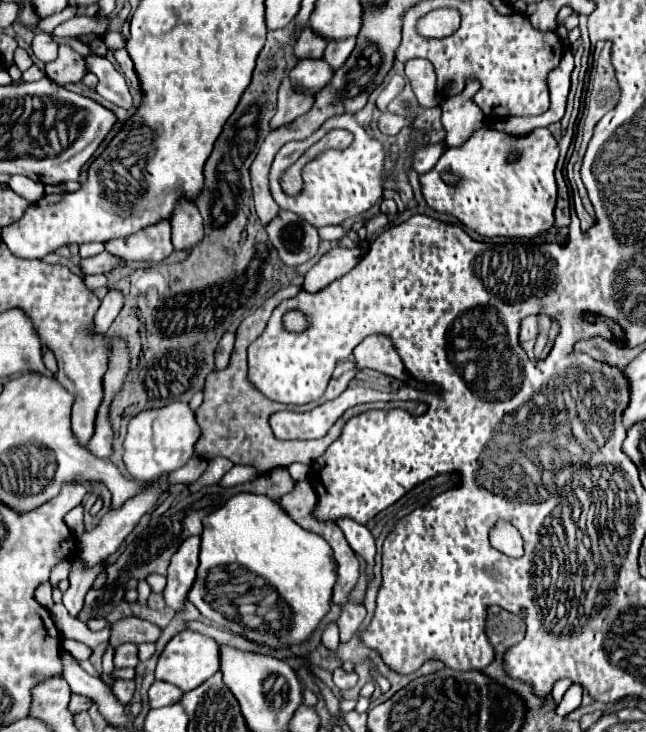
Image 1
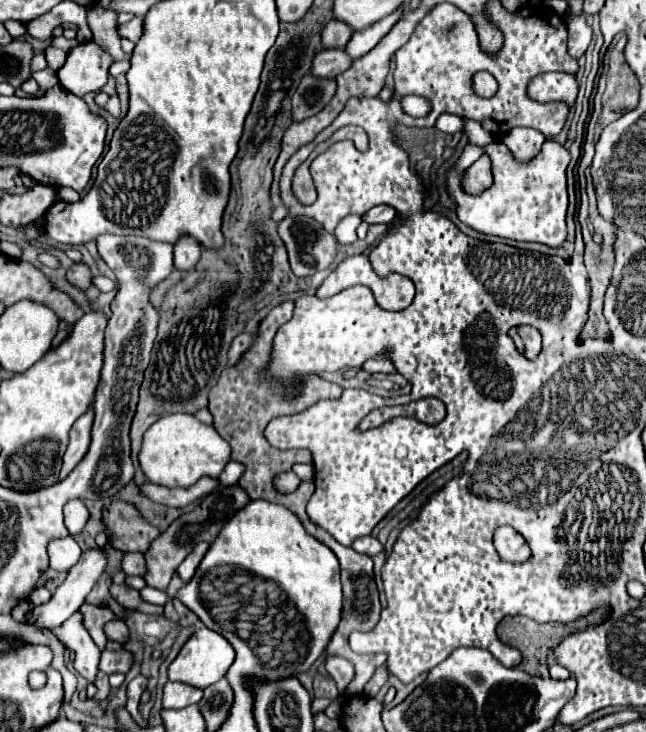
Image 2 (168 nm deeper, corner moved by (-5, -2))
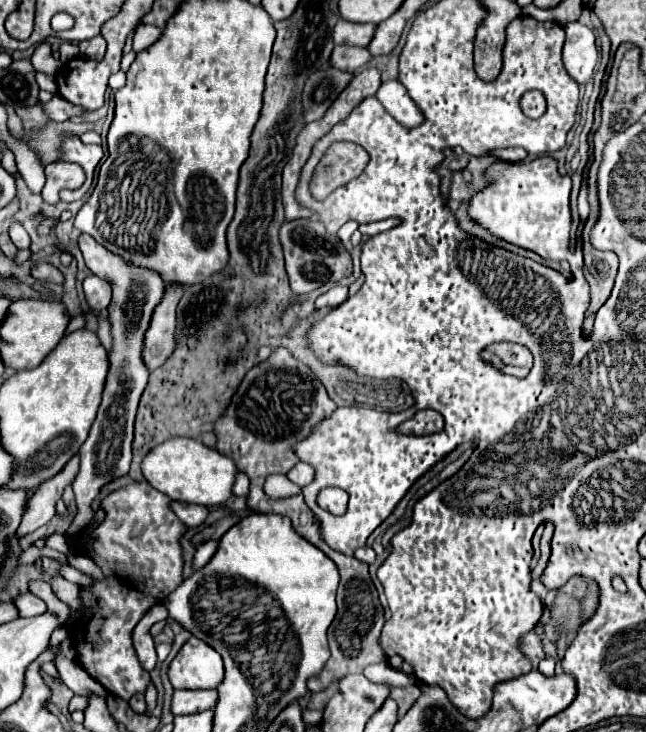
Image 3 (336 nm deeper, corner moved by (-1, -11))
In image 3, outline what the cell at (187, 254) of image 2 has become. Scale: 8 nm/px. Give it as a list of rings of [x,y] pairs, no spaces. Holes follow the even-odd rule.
[[[170,285],[158,307],[154,309],[150,329],[144,337],[144,361],[148,369],[156,369],[174,351],[174,327],[176,327],[176,305],[184,293],[184,287]]]

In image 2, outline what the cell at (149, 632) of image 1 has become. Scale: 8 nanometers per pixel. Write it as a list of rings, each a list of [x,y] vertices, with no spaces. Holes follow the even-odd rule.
[[[110,620],[104,624],[104,634],[108,640],[114,640],[114,642],[120,642],[124,644],[128,640],[128,628],[126,628],[126,622],[122,620]]]

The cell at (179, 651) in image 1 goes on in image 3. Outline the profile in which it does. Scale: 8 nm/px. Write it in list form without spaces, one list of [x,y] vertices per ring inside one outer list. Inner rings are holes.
[[[190,637],[168,667],[174,689],[216,689],[224,679],[224,663],[218,651],[198,637]]]

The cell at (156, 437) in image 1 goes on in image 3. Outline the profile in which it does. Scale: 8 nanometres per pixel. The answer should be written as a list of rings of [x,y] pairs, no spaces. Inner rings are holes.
[[[172,437],[160,443],[142,461],[144,479],[160,493],[168,495],[172,501],[196,503],[196,505],[220,505],[232,493],[232,483],[236,475],[236,465],[212,447],[190,437]]]

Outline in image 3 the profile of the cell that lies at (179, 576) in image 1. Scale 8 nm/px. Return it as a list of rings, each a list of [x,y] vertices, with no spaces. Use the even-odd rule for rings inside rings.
[[[208,541],[208,543],[202,543],[198,549],[196,549],[196,553],[194,553],[194,559],[192,559],[192,569],[194,571],[198,571],[198,569],[202,569],[210,559],[212,559],[212,555],[216,553],[216,547],[218,547],[218,541]]]

